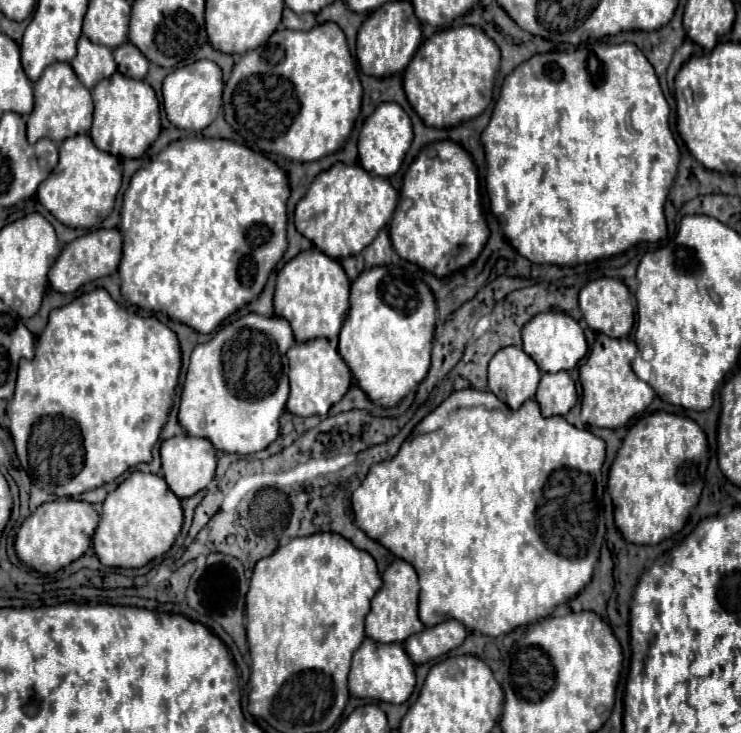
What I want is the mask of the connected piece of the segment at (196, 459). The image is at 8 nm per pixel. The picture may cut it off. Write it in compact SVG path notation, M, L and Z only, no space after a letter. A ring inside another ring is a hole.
M179 435L165 439L161 443L161 463L163 463L163 477L169 485L169 489L179 497L191 497L197 491L205 489L207 483L215 475L215 447L209 439L203 437L193 437L193 435Z

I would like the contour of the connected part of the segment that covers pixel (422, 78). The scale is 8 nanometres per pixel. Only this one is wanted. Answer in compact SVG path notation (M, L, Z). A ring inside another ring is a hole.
M461 25L439 31L421 43L417 55L403 73L407 99L429 127L453 127L473 119L491 103L499 57L499 47L479 27Z

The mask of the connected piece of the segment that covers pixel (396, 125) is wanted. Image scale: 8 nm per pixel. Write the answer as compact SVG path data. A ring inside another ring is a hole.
M381 103L373 115L369 115L361 127L359 135L359 165L365 171L381 177L391 177L399 171L405 153L413 141L413 127L409 115L399 103Z

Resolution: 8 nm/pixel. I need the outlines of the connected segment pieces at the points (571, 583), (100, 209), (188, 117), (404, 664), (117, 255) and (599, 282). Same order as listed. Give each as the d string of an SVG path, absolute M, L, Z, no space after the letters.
M461 389L453 391L435 411L423 417L411 435L403 441L399 453L391 461L381 461L371 465L365 481L355 489L351 501L357 525L383 547L387 547L397 557L411 563L419 575L421 595L419 595L419 617L431 627L445 619L461 621L469 631L479 631L483 635L505 635L519 625L537 621L539 617L551 615L555 605L575 597L589 581L599 559L599 547L605 535L603 519L603 481L601 467L605 461L605 441L589 433L587 429L577 429L569 425L563 417L543 417L539 403L535 399L525 401L517 411L509 409L489 391Z
M87 133L69 137L59 145L59 165L41 183L37 191L39 203L49 209L67 227L95 227L99 225L115 205L115 197L121 189L121 163L115 155L109 155L95 147Z
M201 59L197 63L191 63L189 67L179 67L173 73L169 73L163 81L163 107L167 113L167 119L187 131L203 131L217 115L221 107L221 95L223 95L223 73L221 67L209 59Z
M367 637L357 653L353 655L353 665L349 673L349 693L353 697L377 699L389 703L405 703L415 689L415 665L405 655L401 643L377 643Z
M97 229L93 233L77 237L63 247L57 263L53 263L53 267L49 269L49 285L59 293L73 293L87 281L113 275L121 261L121 247L123 239L119 229Z
M601 277L587 283L579 291L579 307L583 311L583 319L587 321L589 329L605 333L609 337L627 337L635 321L631 291L623 281L613 279L613 277Z

